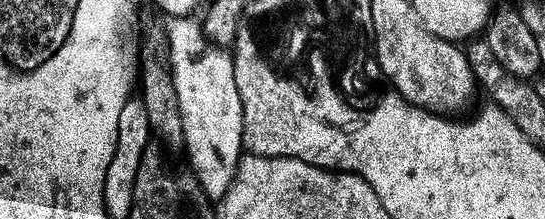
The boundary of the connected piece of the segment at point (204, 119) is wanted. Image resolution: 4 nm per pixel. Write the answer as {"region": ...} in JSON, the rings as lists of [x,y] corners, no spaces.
{"region":[[[179,17],[168,25],[170,46],[172,47],[172,67],[178,92],[178,110],[184,119],[186,132],[185,152],[190,153],[192,172],[210,196],[210,200],[220,203],[228,195],[234,182],[238,165],[244,156],[244,103],[240,99],[240,87],[236,87],[236,71],[233,56],[225,48],[211,45],[205,28],[190,17]]]}

